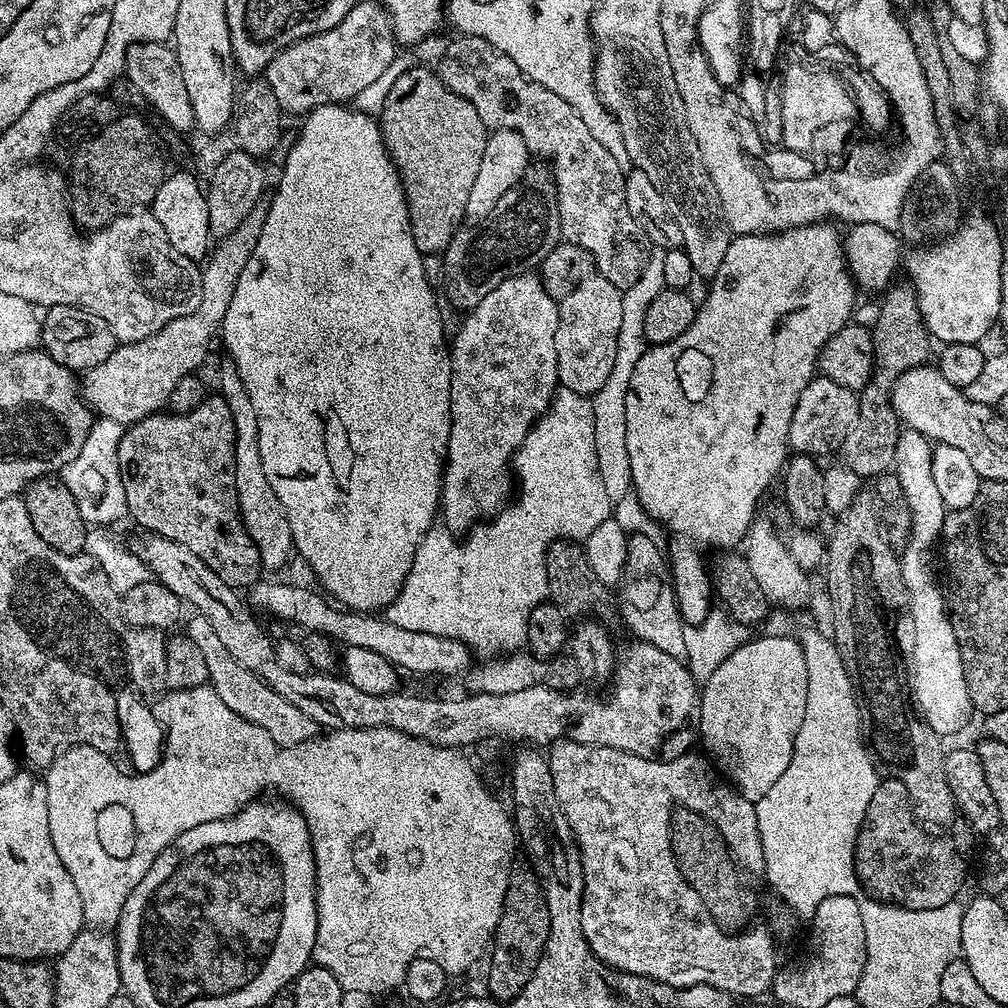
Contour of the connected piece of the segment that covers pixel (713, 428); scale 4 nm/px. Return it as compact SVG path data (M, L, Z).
M817 222L814 224L807 224L806 226L798 226L791 228L785 232L773 232L771 234L761 234L758 232L750 232L747 234L736 234L732 236L730 246L726 246L726 254L722 257L722 263L718 266L718 274L712 276L710 287L712 289L708 292L708 297L703 301L699 301L696 309L696 317L692 325L687 328L682 334L678 334L678 338L674 338L665 344L653 344L648 346L642 358L638 359L638 364L634 369L634 374L631 375L629 392L626 394L626 450L630 452L630 471L632 473L632 487L635 496L640 500L641 506L645 508L646 514L661 525L665 533L670 537L670 544L672 540L672 552L670 548L670 573L672 576L672 584L676 590L676 601L680 607L680 616L684 619L685 625L695 626L701 624L707 617L708 613L713 611L714 591L712 578L710 575L709 565L704 565L704 556L700 551L703 548L716 548L715 550L732 550L743 541L748 534L748 527L752 525L753 520L757 519L758 512L756 507L760 504L760 498L764 491L772 484L772 479L781 475L782 469L785 467L786 461L790 456L790 445L788 443L788 435L790 434L790 418L794 418L794 406L798 406L798 398L802 398L802 390L806 390L806 386L814 379L818 372L818 365L820 363L820 351L822 346L826 346L826 342L830 342L830 338L834 338L834 334L838 334L838 330L842 330L853 319L852 307L856 304L856 292L858 293L857 285L852 279L852 274L848 270L848 259L844 256L844 245L842 243L842 232L835 223L832 222Z

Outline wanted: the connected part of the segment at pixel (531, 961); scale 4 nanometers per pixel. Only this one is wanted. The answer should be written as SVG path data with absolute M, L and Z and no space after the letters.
M513 859L506 882L506 898L502 906L502 918L490 945L488 960L488 992L491 999L513 1000L534 978L538 962L544 953L546 938L550 934L552 915L546 906L544 891L532 865L523 859Z

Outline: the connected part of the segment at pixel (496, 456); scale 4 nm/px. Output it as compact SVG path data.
M525 274L502 282L502 286L490 290L490 294L486 294L486 298L482 298L482 302L478 302L478 306L471 308L465 316L468 317L461 322L456 337L451 337L450 340L452 421L439 507L443 527L453 534L464 534L467 528L475 529L505 507L506 501L514 492L515 454L529 430L552 405L560 383L558 352L554 350L560 305L542 286L539 275Z

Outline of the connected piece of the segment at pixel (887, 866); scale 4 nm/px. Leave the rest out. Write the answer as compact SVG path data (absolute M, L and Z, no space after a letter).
M881 779L856 840L856 874L867 895L910 910L934 910L961 895L973 833L964 826L957 832L941 831L941 836L927 836L923 831L928 833L912 814L906 786L897 780Z

